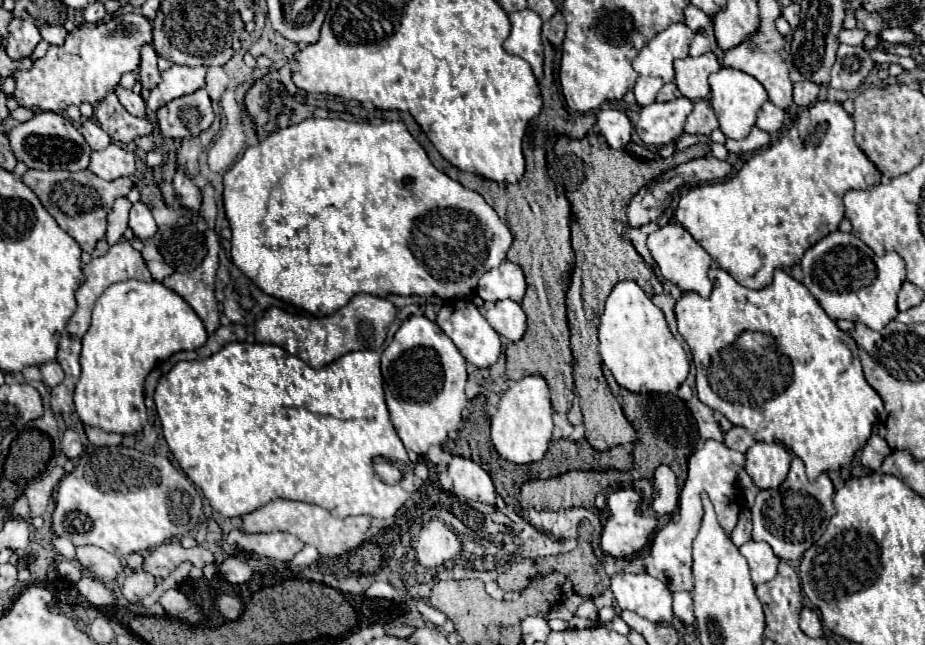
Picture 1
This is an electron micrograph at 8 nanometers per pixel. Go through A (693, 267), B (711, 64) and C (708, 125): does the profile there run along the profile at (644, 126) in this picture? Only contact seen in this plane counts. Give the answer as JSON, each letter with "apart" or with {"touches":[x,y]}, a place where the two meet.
{"A":"apart","B":{"touches":[688,98]},"C":{"touches":[687,116]}}

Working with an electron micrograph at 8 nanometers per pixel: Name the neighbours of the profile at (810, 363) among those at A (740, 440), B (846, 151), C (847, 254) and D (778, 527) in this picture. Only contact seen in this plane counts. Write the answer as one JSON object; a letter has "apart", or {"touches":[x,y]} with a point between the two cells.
{"A":{"touches":[746,430]},"B":{"touches":[747,286]},"C":{"touches":[817,301]},"D":{"touches":[805,469]}}

